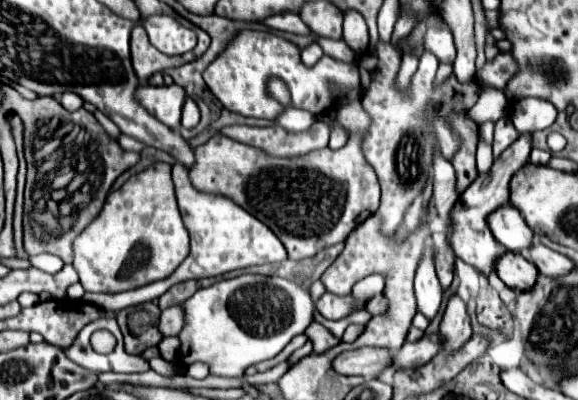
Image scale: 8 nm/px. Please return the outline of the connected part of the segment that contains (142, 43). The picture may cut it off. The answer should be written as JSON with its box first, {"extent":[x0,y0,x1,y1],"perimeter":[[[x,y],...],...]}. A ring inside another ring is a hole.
{"extent":[130,25,209,83],"perimeter":[[[137,25],[130,37],[131,61],[133,61],[133,69],[135,69],[137,79],[141,83],[145,83],[153,73],[161,73],[165,69],[173,69],[173,67],[185,65],[185,63],[201,57],[207,51],[209,35],[201,29],[197,29],[197,37],[199,37],[199,41],[197,41],[197,47],[193,51],[171,57],[171,55],[159,53],[156,48],[151,47],[145,29]]]}

